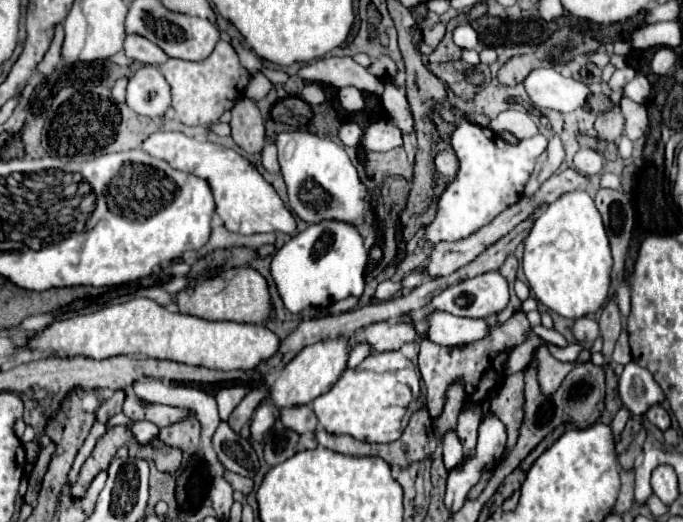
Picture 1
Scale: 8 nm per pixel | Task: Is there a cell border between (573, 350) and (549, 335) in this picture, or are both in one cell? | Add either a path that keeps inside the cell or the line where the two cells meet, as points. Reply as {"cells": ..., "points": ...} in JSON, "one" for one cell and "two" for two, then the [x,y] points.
{"cells":"two","points":[[547,344],[552,344],[556,347],[561,348],[567,347],[569,344]]}

